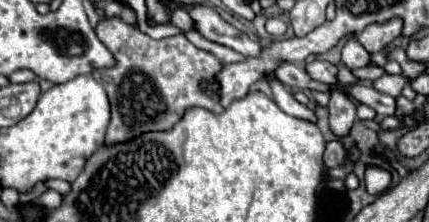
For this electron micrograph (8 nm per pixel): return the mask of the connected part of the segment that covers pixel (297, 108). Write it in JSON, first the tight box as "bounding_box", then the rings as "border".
{"bounding_box":[266,77,316,123],"border":[[[268,77],[266,79],[268,83],[270,83],[270,87],[272,87],[272,95],[274,95],[274,101],[276,101],[276,105],[284,111],[284,113],[288,113],[288,115],[294,115],[294,117],[298,117],[298,119],[304,119],[304,121],[310,121],[310,123],[316,123],[316,113],[314,111],[310,111],[306,105],[302,105],[302,103],[298,103],[296,99],[294,99],[294,95],[278,81],[278,79],[274,79],[274,77]]]}

